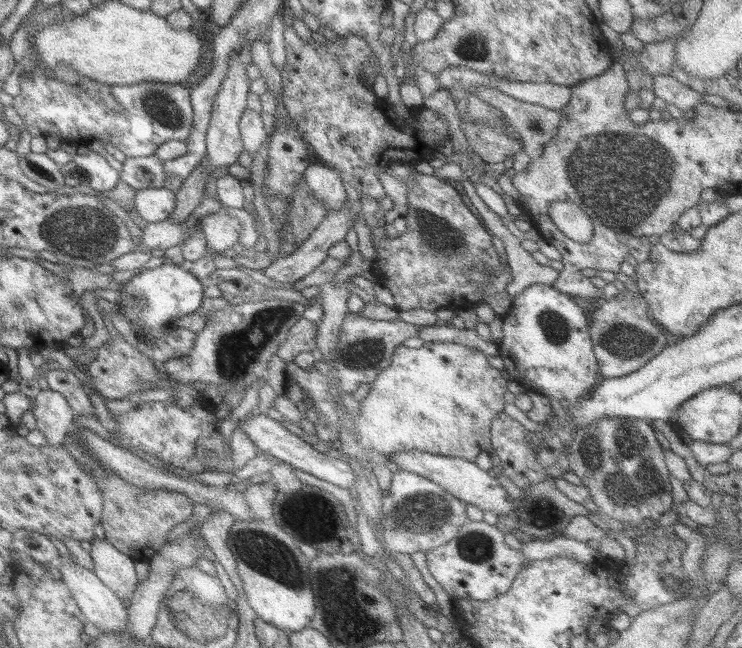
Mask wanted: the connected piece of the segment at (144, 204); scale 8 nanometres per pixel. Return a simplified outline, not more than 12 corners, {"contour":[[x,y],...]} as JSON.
{"contour":[[166,188],[136,192],[135,212],[146,223],[167,220],[175,193]]}

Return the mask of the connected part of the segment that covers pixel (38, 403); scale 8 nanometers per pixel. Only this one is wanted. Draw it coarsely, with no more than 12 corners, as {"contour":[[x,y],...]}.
{"contour":[[43,389],[32,414],[46,445],[58,447],[73,427],[65,396]]}

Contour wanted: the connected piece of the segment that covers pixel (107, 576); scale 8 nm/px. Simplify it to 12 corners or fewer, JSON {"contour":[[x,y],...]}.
{"contour":[[91,540],[93,572],[128,605],[139,585],[135,560]]}

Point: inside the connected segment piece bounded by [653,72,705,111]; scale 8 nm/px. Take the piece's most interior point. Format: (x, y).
(668, 87)

